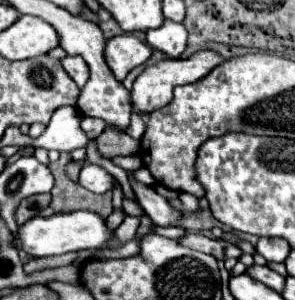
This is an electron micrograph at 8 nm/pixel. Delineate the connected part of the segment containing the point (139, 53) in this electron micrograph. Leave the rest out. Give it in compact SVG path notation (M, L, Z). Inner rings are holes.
M118 35L106 41L104 49L104 59L110 71L118 81L122 81L130 69L136 65L142 65L150 57L150 47L142 43L134 35Z

